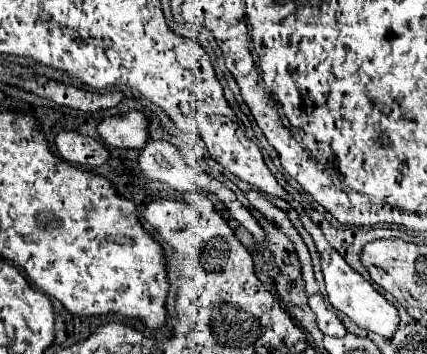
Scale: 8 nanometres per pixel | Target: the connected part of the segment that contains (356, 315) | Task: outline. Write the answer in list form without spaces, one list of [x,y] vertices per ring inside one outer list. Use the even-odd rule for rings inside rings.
[[[302,210],[302,212],[298,212],[298,214],[300,214],[300,220],[302,220],[304,228],[306,228],[306,230],[310,232],[310,236],[314,238],[316,248],[318,248],[318,252],[320,252],[320,256],[322,256],[320,264],[322,264],[322,272],[324,272],[326,292],[328,292],[330,304],[332,304],[336,310],[344,312],[356,326],[360,326],[360,328],[364,328],[364,330],[370,330],[370,332],[376,332],[376,334],[380,334],[380,336],[392,338],[394,332],[398,330],[398,324],[400,324],[400,316],[398,316],[394,304],[388,302],[364,276],[360,276],[356,270],[352,270],[352,268],[346,264],[346,260],[326,242],[324,234],[322,234],[320,228],[310,220],[310,216],[308,216],[306,210]]]

